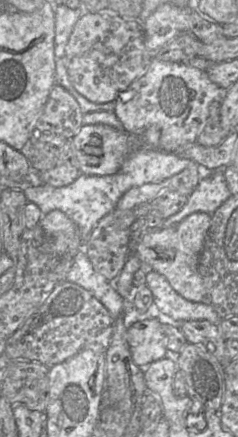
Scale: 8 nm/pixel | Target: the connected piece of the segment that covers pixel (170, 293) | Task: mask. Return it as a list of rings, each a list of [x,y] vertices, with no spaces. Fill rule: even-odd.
[[[156,271],[146,273],[146,285],[153,295],[154,311],[165,320],[184,322],[206,320],[218,324],[221,318],[212,304],[191,302],[179,295],[168,280]]]

